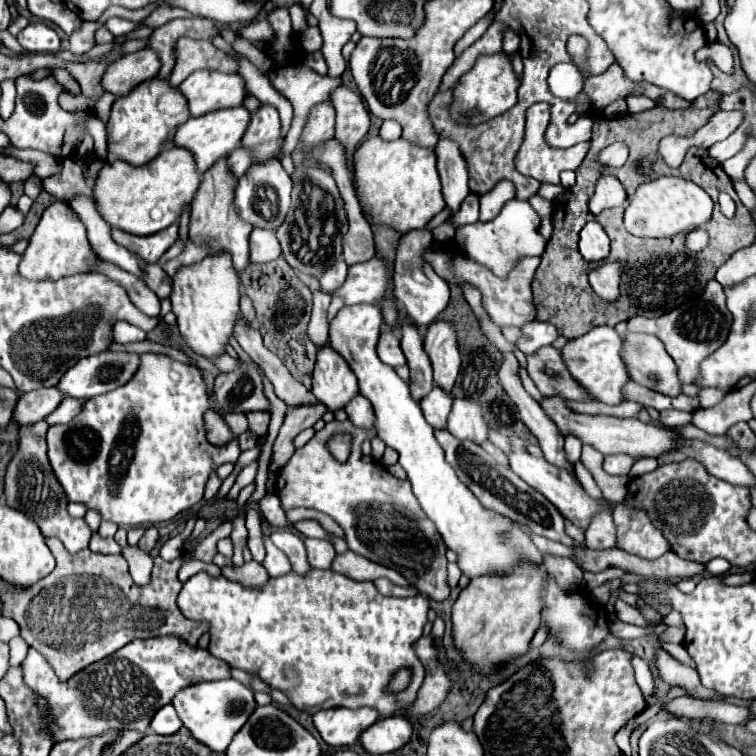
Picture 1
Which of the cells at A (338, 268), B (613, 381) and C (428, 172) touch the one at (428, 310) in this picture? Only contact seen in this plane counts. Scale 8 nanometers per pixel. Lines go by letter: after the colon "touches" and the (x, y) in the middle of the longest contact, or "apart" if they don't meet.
A: apart
B: apart
C: touches (413, 229)

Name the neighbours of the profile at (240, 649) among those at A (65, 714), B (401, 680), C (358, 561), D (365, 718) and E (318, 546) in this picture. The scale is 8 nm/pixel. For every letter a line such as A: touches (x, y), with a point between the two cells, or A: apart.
A: touches (218, 658)
B: touches (391, 677)
C: touches (349, 577)
D: touches (350, 708)
E: touches (319, 568)

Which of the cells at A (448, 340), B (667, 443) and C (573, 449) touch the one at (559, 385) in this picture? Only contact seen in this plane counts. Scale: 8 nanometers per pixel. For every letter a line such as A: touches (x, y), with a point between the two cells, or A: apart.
A: apart
B: touches (555, 396)
C: apart

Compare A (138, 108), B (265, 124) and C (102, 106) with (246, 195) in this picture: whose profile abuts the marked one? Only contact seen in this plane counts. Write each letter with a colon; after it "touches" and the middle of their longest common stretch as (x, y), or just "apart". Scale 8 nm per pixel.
A: apart
B: touches (265, 161)
C: apart

